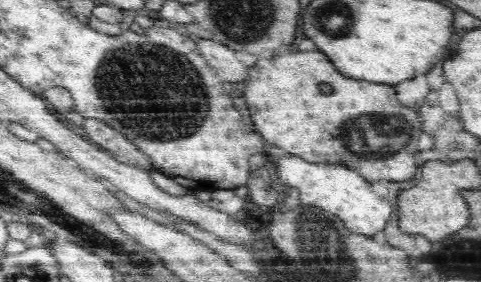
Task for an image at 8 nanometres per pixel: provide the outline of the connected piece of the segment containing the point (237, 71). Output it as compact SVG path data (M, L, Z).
M197 39L197 45L207 63L225 82L247 81L248 67L235 56L237 55L235 50L209 39Z

